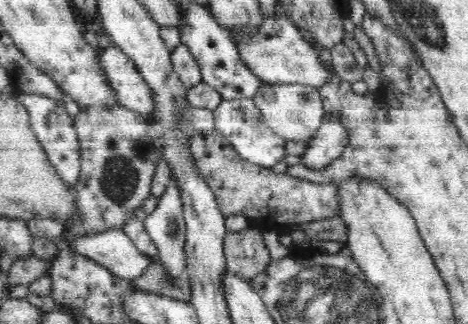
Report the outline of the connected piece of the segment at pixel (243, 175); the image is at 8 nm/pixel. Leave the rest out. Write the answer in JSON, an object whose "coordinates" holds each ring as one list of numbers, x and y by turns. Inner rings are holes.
{"coordinates":[[218,129,211,133,196,132,190,139,189,149,197,171,212,190,220,212,224,216,242,215,249,222,260,222,266,228,266,220,286,228,294,224,306,224,336,217,340,212,338,188,292,178,281,168,273,169,256,165,242,158]]}

